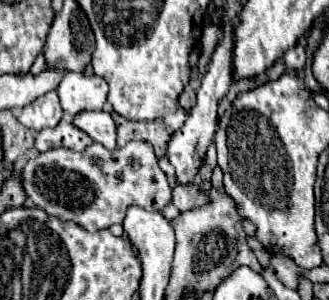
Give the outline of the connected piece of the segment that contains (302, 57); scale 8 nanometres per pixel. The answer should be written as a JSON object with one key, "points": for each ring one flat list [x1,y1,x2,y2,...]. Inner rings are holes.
{"points":[[296,44,294,48,290,48,284,56,284,62,288,68,292,70,302,70,304,68,304,62,306,62,306,54,304,54,304,46,302,44]]}

